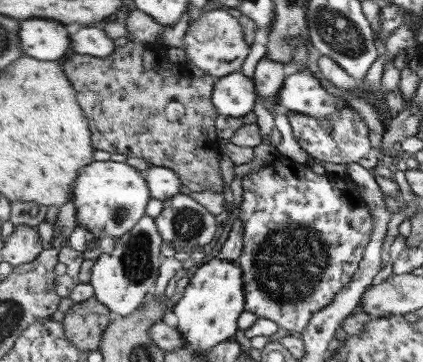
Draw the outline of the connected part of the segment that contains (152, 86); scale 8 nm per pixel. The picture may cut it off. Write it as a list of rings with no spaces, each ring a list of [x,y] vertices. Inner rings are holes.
[[[131,40],[124,46],[117,46],[114,54],[107,57],[81,55],[74,51],[65,55],[62,62],[65,73],[77,90],[77,99],[80,100],[85,117],[92,127],[92,143],[96,149],[110,154],[123,153],[128,157],[139,157],[152,166],[172,169],[179,174],[192,193],[223,193],[223,173],[219,165],[223,151],[219,147],[221,137],[216,128],[220,114],[212,100],[218,78],[210,74],[193,77],[182,67],[169,61],[167,49],[167,46],[157,41],[143,44]],[[173,101],[181,103],[185,113],[180,119],[169,121],[165,111]]]

